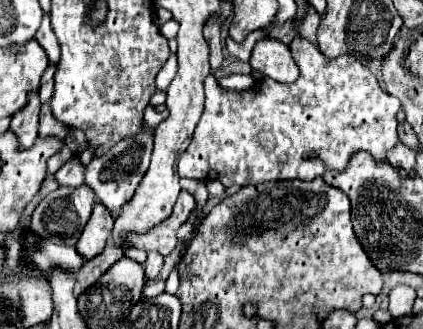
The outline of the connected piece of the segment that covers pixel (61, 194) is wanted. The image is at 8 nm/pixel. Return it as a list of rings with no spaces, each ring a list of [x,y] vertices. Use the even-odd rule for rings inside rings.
[[[83,184],[79,188],[71,188],[71,186],[59,186],[55,192],[47,194],[35,208],[33,216],[31,216],[31,232],[35,232],[41,238],[47,238],[55,244],[67,244],[67,246],[75,246],[75,242],[79,240],[91,210],[95,204],[95,192]]]

